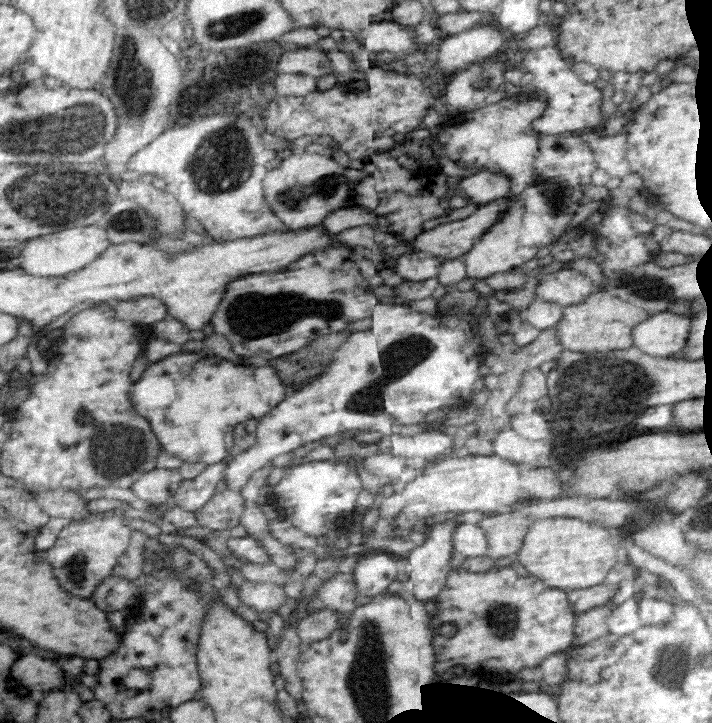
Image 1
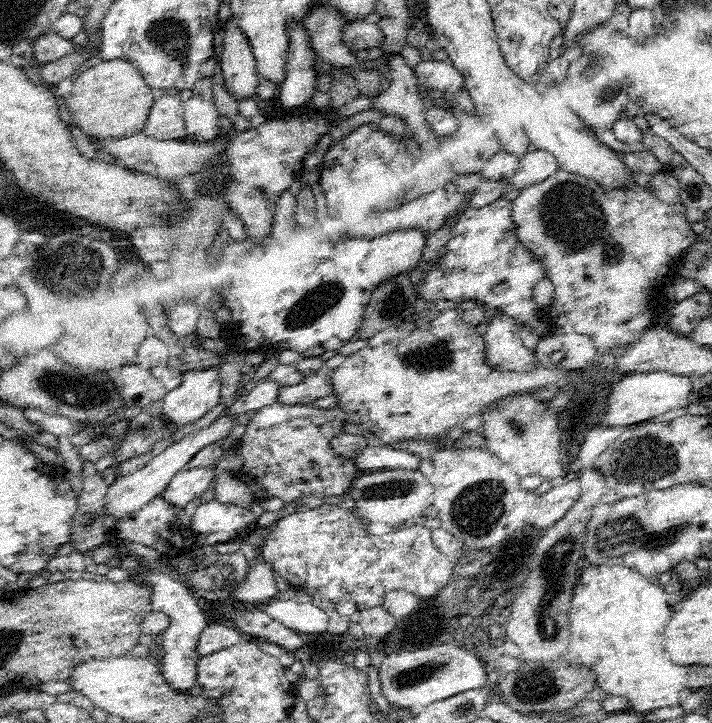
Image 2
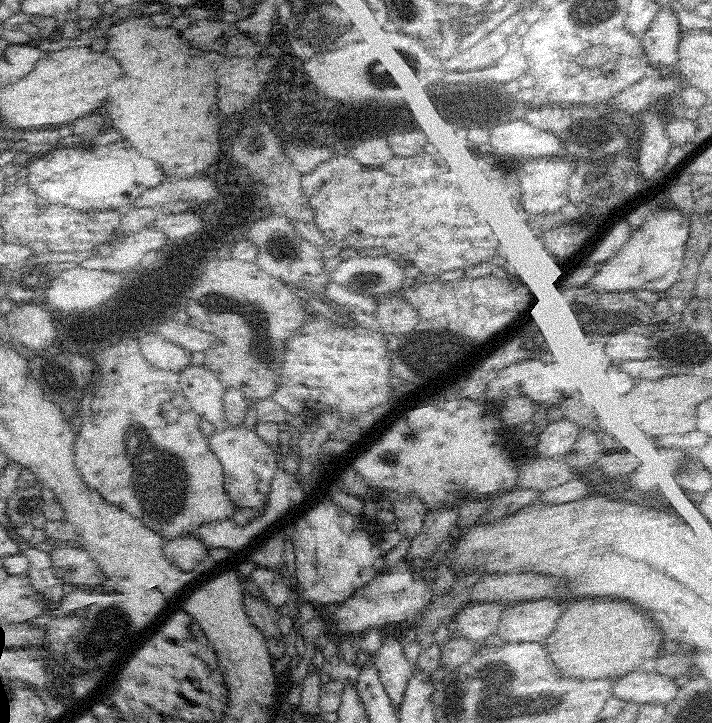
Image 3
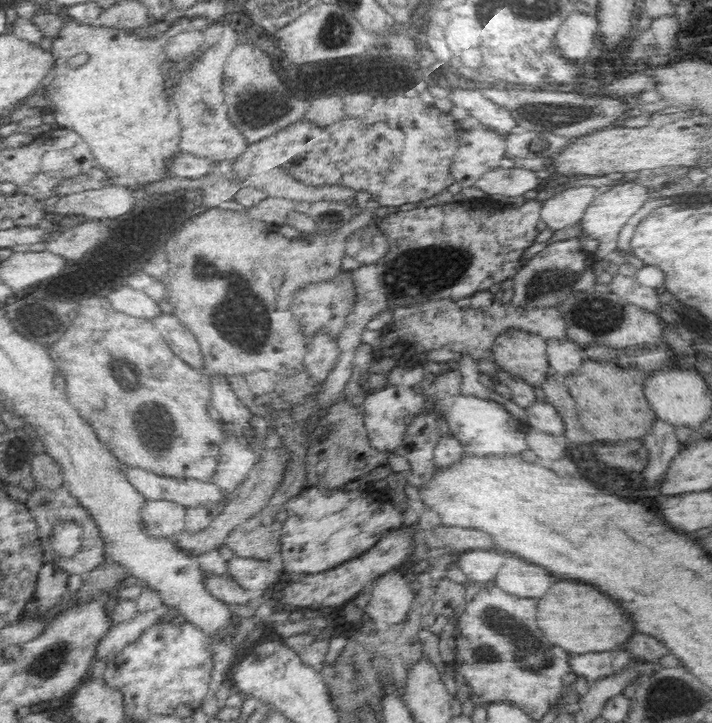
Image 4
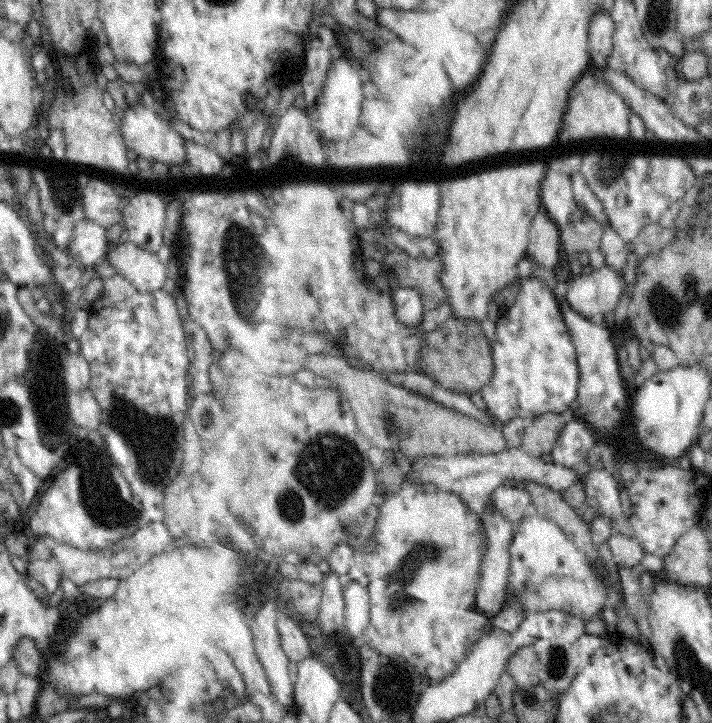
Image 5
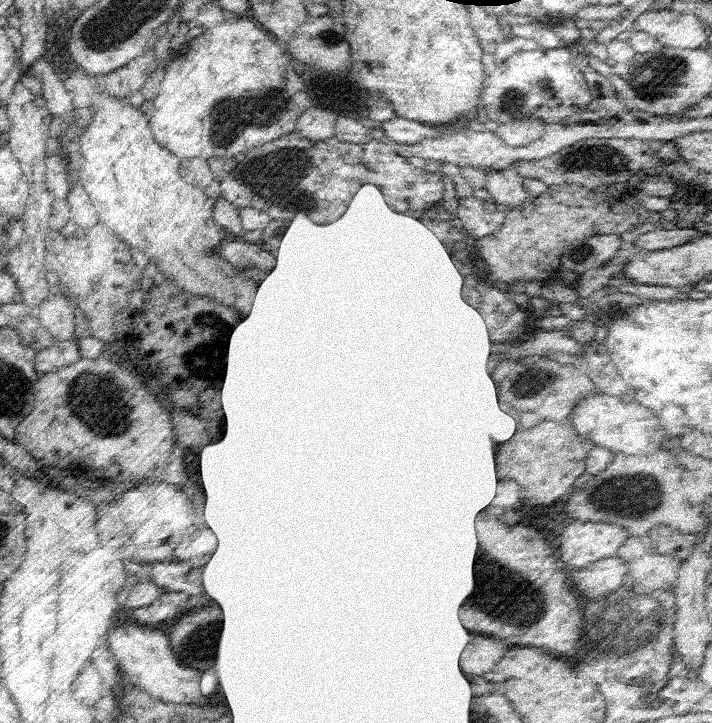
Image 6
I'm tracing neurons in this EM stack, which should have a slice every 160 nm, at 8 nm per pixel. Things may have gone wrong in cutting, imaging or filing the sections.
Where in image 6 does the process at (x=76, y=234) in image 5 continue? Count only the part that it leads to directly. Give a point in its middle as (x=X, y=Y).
(x=507, y=188)

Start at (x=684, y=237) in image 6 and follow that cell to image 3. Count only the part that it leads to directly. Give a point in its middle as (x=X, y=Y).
(x=653, y=261)

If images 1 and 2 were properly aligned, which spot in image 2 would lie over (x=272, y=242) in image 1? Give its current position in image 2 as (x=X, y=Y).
(x=428, y=433)

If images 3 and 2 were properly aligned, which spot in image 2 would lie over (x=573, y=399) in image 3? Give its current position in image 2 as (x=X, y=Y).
(x=179, y=350)

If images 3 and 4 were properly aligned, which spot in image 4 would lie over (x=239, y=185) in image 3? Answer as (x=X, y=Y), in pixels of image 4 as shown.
(x=195, y=155)

